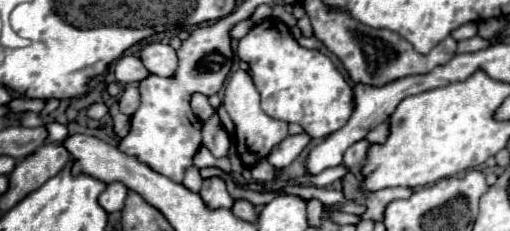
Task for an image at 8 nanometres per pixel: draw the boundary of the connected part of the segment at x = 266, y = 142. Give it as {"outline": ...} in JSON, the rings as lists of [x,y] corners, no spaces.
{"outline":[[[236,70],[228,84],[226,84],[226,92],[224,92],[224,108],[228,110],[230,118],[236,124],[236,148],[238,148],[238,156],[242,158],[244,166],[252,168],[258,160],[266,158],[268,152],[280,144],[286,136],[288,136],[288,124],[282,120],[274,120],[270,116],[266,116],[260,108],[260,94],[252,82],[252,76],[244,70]]]}

